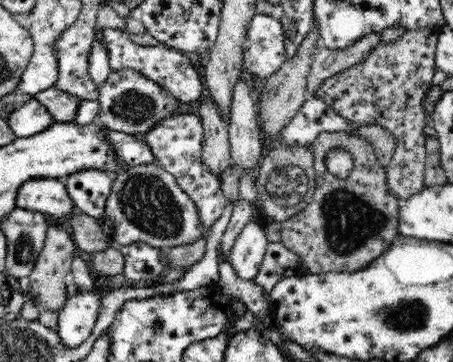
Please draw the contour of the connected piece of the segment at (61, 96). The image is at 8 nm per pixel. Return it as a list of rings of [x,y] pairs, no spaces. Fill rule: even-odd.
[[[54,87],[42,90],[34,94],[32,98],[38,99],[50,111],[54,122],[67,123],[72,123],[72,120],[76,118],[78,104],[81,100],[81,98]]]

